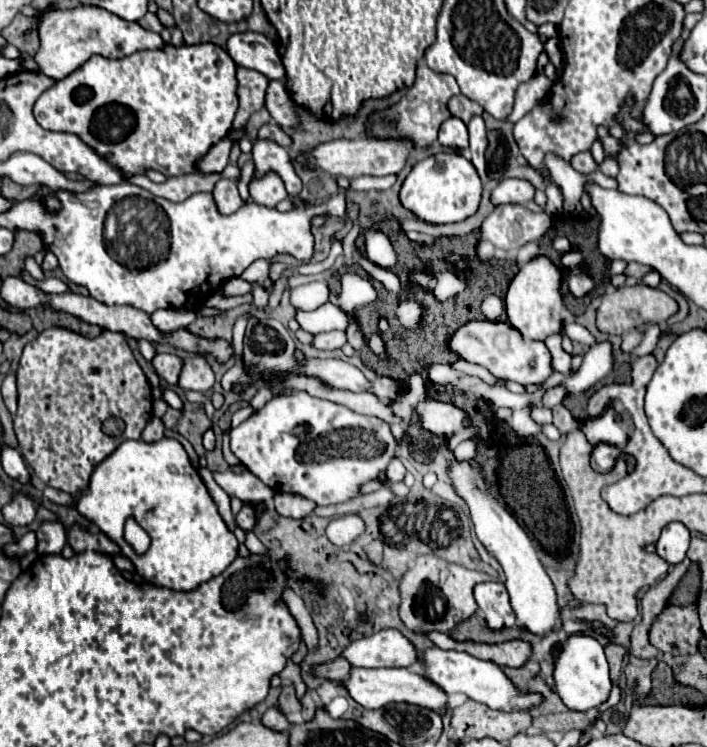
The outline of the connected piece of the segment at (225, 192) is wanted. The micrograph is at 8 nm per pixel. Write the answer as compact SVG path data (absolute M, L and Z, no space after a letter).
M225 178L215 184L213 198L217 200L217 210L225 216L237 212L237 208L241 208L241 204L243 204L239 190L237 190L237 184L233 180L225 180Z

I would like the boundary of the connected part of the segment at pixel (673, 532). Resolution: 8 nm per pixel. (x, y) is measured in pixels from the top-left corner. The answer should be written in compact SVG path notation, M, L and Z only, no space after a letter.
M671 522L663 528L657 540L657 554L669 564L679 564L689 548L689 530L681 522Z

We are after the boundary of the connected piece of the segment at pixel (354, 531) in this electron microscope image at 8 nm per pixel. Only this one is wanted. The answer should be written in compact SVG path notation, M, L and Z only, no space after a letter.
M349 514L349 516L341 516L341 518L333 518L327 526L327 538L335 544L335 546L345 546L351 544L357 536L361 536L365 532L365 522L361 520L361 516L357 514Z

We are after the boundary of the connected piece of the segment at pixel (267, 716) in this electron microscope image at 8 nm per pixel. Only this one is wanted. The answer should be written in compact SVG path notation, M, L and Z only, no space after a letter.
M269 708L265 714L263 714L263 720L261 720L265 726L269 728L275 728L275 730L287 730L289 728L289 722L287 718L277 710L277 708Z

